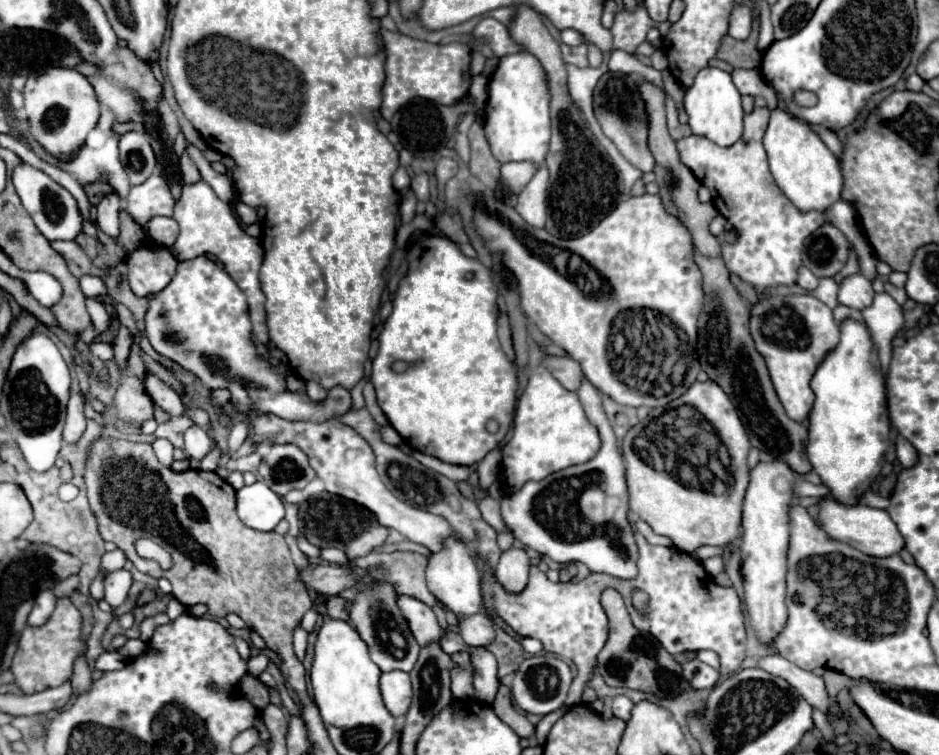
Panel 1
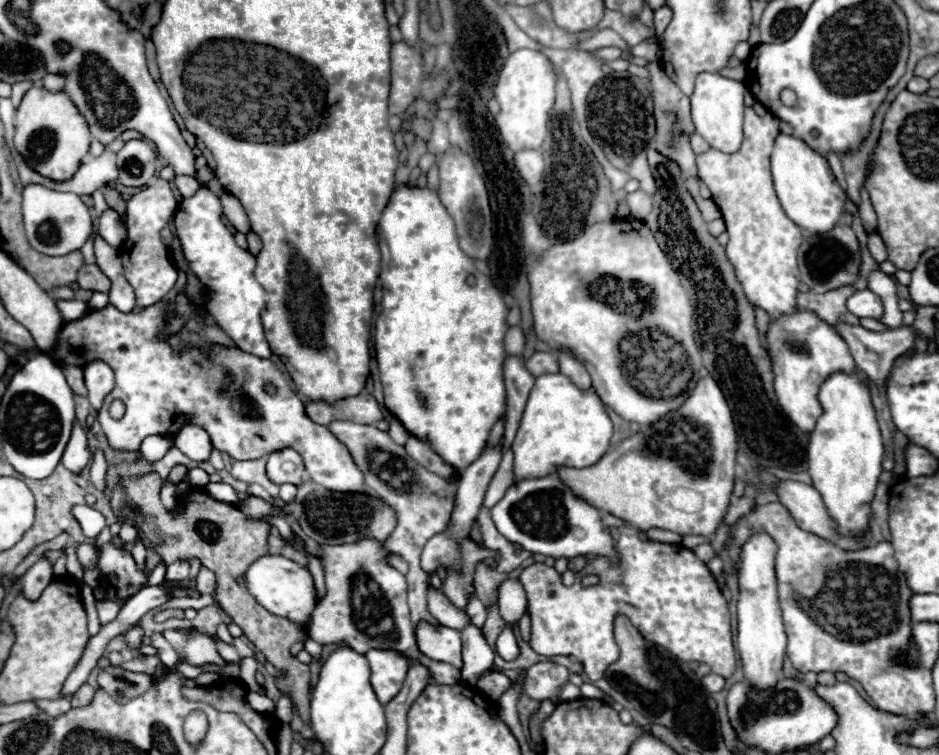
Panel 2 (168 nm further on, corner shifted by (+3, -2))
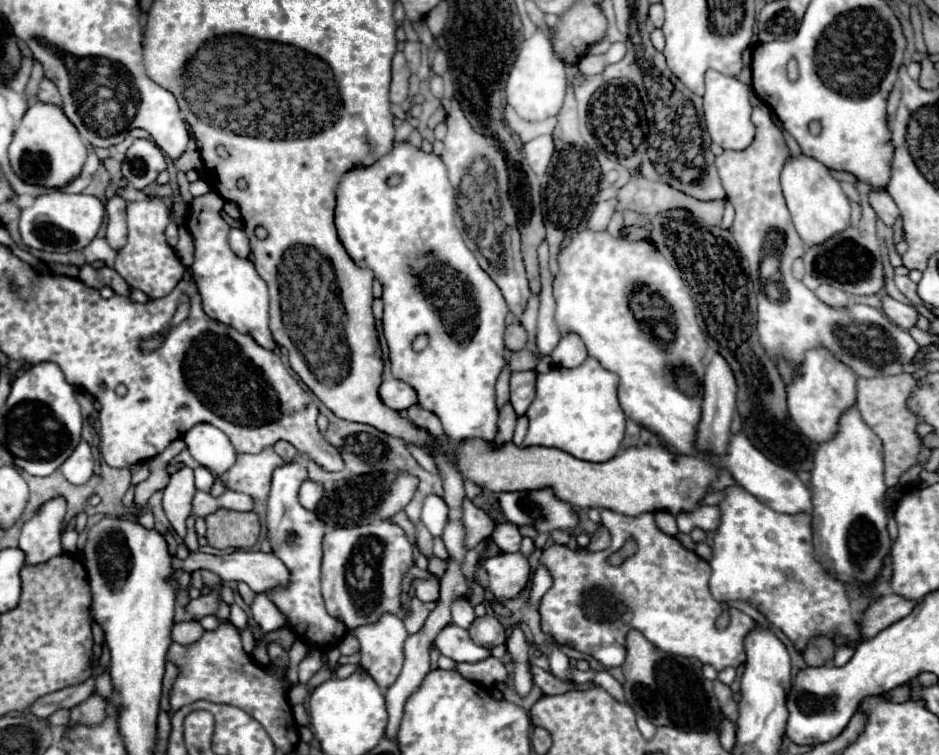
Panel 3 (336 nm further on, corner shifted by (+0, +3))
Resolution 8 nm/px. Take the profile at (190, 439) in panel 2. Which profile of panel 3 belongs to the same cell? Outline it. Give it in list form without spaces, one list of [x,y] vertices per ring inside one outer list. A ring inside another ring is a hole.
[[[198,423],[182,437],[190,455],[216,475],[228,471],[236,461],[236,451],[230,439],[210,423]]]

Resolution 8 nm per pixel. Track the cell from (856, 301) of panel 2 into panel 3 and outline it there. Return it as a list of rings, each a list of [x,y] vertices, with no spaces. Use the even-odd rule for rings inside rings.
[[[882,295],[880,297],[880,303],[882,303],[882,311],[888,319],[892,319],[896,325],[900,325],[902,329],[910,329],[914,323],[916,323],[916,309],[914,307],[908,307],[904,303],[898,303],[894,301],[890,295]]]

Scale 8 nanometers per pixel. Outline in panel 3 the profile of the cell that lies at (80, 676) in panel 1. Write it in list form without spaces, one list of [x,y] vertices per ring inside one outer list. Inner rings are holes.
[[[92,693],[84,703],[72,709],[72,723],[84,723],[84,725],[100,723],[106,717],[106,703],[108,701],[104,697]]]

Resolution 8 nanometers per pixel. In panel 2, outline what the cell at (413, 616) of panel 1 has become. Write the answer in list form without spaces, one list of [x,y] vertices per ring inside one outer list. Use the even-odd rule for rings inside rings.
[[[423,622],[415,630],[419,650],[439,662],[447,662],[455,668],[463,666],[461,660],[461,632],[447,628],[447,626],[437,626],[433,628],[431,624]]]

